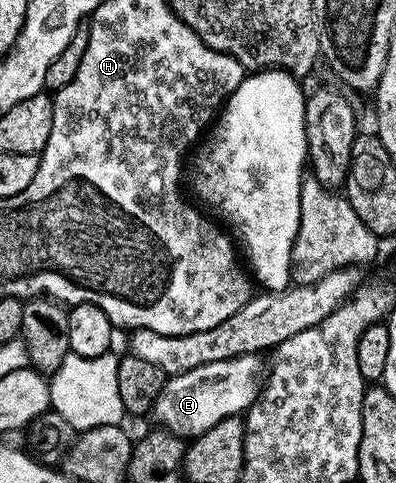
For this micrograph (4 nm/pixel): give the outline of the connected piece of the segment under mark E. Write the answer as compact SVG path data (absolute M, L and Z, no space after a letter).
M241 355L235 359L212 361L183 375L167 378L153 405L152 415L162 422L159 424L165 430L186 441L203 435L228 417L241 416L258 398L260 383L254 380L258 361L258 355Z

